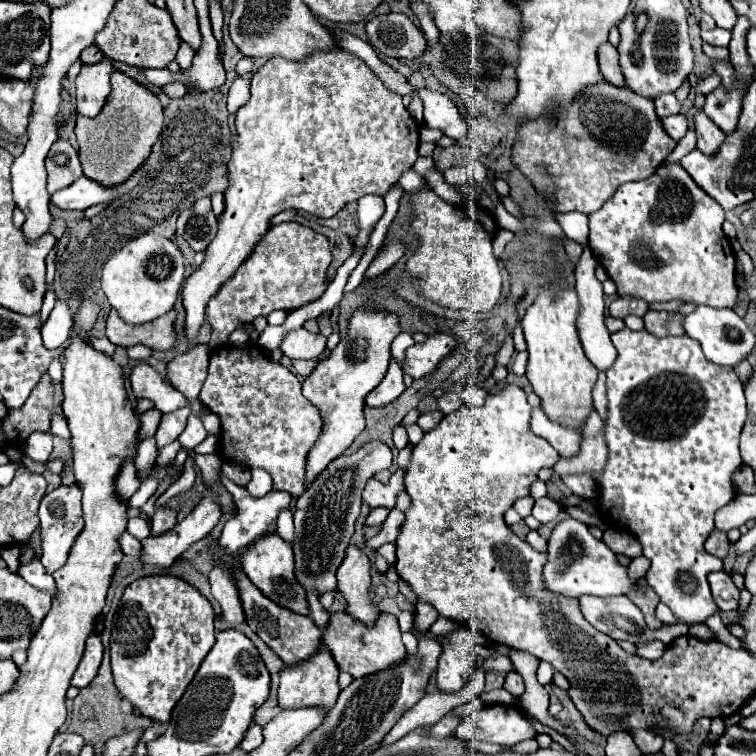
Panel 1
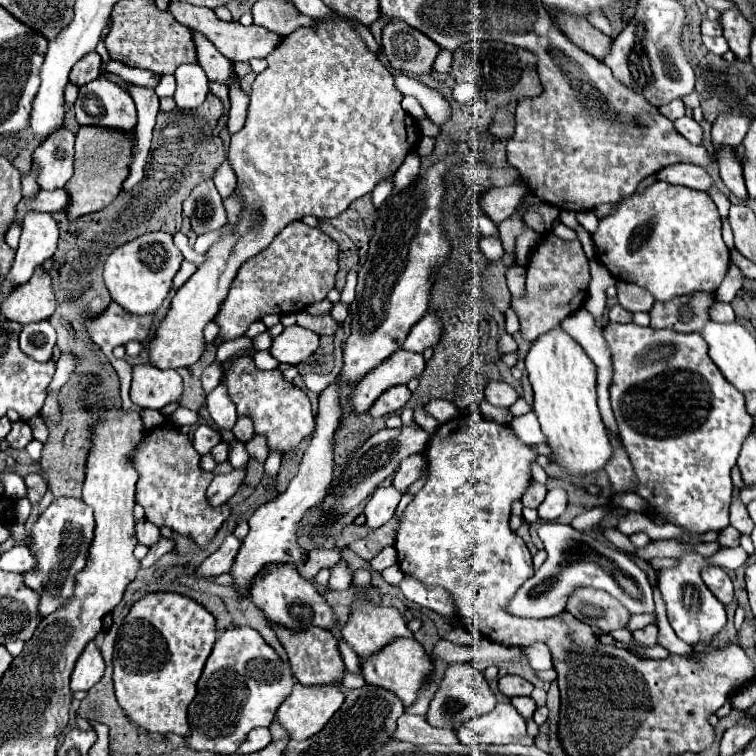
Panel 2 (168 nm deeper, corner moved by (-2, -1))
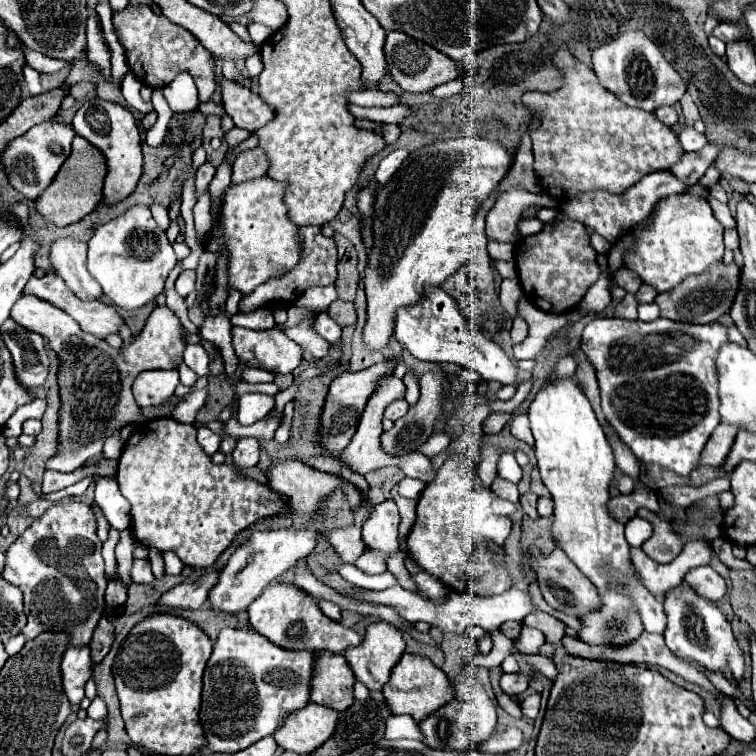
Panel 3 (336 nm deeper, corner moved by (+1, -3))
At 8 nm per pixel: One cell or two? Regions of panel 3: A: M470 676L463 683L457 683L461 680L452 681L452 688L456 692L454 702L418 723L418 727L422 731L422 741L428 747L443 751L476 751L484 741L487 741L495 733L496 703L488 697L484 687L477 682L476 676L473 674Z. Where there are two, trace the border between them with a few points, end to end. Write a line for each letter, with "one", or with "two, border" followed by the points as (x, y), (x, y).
A: one

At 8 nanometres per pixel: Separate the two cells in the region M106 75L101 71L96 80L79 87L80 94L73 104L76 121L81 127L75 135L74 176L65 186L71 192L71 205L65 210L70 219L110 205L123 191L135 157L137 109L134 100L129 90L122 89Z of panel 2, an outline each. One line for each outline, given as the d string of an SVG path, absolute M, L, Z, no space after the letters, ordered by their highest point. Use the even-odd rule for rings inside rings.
M101 71L96 80L79 87L80 94L73 104L76 121L80 126L90 125L132 132L137 124L137 109L134 100L130 96L129 90L122 89L106 75L107 73Z
M83 125L75 135L75 169L72 180L65 188L71 192L71 205L65 213L77 219L95 213L110 205L123 191L123 184L130 174L130 164L135 157L136 130L132 132L114 128Z

